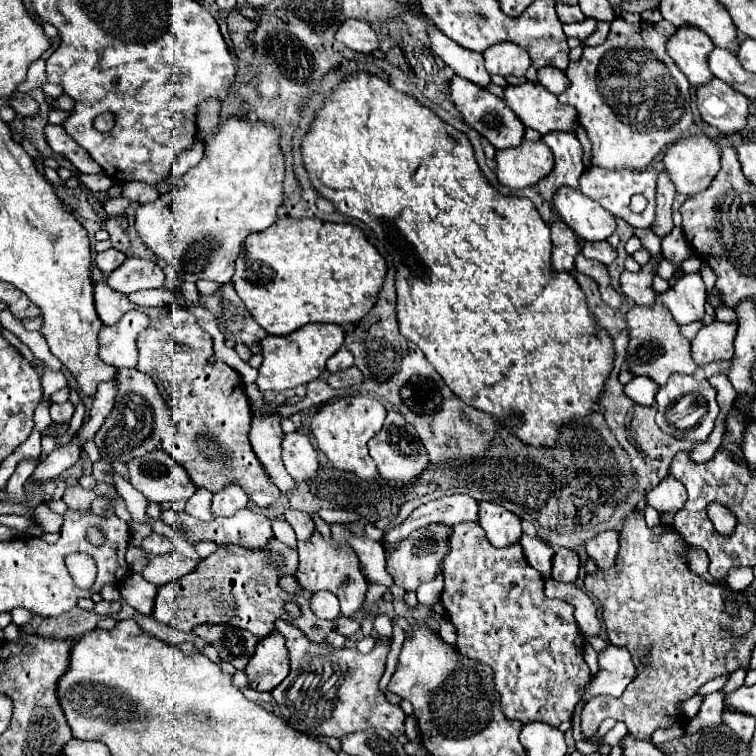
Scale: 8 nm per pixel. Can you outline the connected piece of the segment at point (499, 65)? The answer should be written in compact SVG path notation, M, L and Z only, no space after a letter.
M498 43L488 47L484 53L484 61L486 61L486 69L488 73L496 73L496 75L516 75L516 77L524 77L528 67L530 67L530 57L524 49L512 45L512 43Z

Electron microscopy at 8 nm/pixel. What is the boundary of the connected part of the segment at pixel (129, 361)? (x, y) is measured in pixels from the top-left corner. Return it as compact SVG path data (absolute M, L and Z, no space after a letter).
M134 309L128 311L116 325L104 327L100 331L100 357L112 365L116 371L134 369L136 367L136 335L148 327L148 317Z

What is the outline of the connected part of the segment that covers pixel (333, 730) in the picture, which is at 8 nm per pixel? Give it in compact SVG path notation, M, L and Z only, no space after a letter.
M282 619L276 621L276 629L286 637L286 647L290 651L290 673L272 691L272 695L280 707L282 719L290 727L310 737L342 737L368 727L386 729L394 737L404 734L404 711L388 703L384 693L378 689L392 637L378 637L376 647L364 655L356 647L336 649L330 643L308 641L300 629Z

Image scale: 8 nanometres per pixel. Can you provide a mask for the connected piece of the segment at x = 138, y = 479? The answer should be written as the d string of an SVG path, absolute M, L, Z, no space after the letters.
M156 449L128 463L130 483L148 501L188 501L196 493L196 485L184 467L170 457L168 451Z

